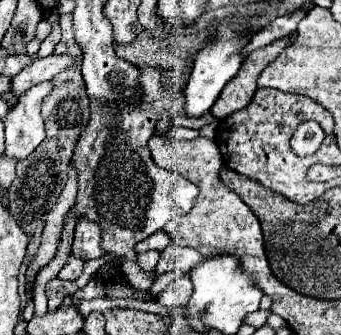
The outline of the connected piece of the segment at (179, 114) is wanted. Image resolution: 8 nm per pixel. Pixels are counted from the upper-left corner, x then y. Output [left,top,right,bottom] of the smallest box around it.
[71,66,203,290]

